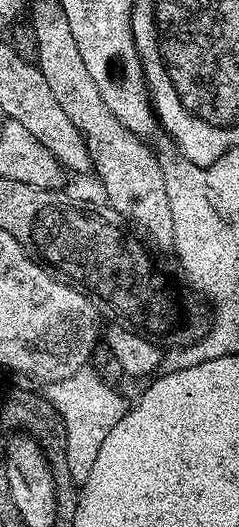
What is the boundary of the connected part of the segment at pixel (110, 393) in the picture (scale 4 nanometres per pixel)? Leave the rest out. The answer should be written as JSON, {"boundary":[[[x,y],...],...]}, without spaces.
{"boundary":[[[91,368],[74,372],[74,376],[66,376],[66,380],[47,383],[47,400],[65,422],[66,457],[69,460],[70,476],[78,484],[83,484],[90,476],[90,468],[94,468],[94,460],[98,460],[102,440],[106,440],[106,436],[119,427],[122,416],[130,408],[129,403],[124,403],[120,392]]]}

